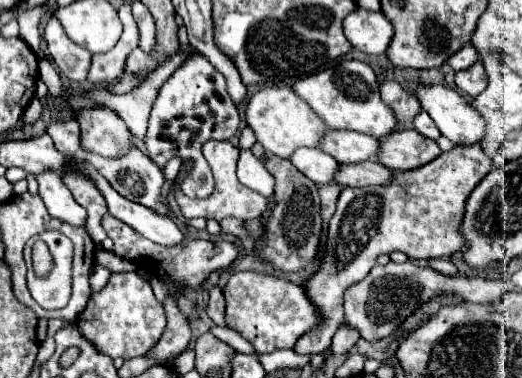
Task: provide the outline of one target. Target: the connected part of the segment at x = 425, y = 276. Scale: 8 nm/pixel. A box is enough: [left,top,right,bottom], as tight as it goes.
[344,262,504,342]

